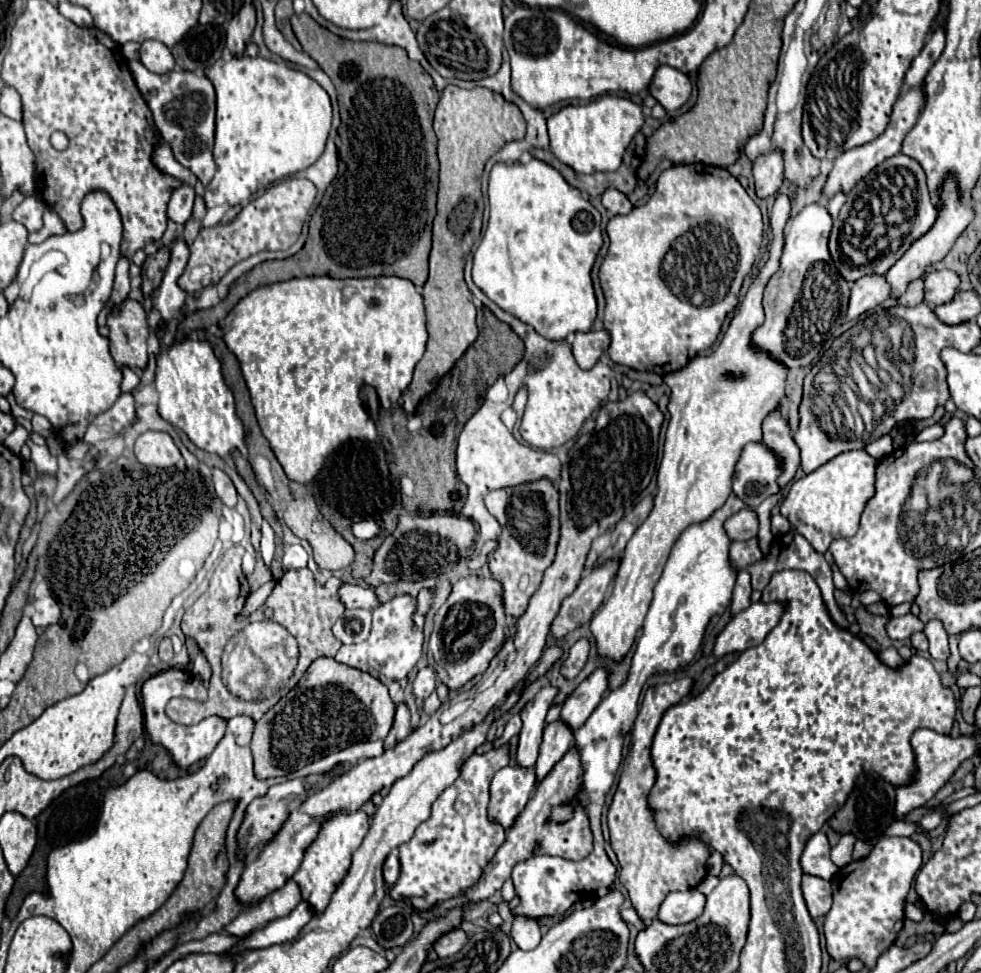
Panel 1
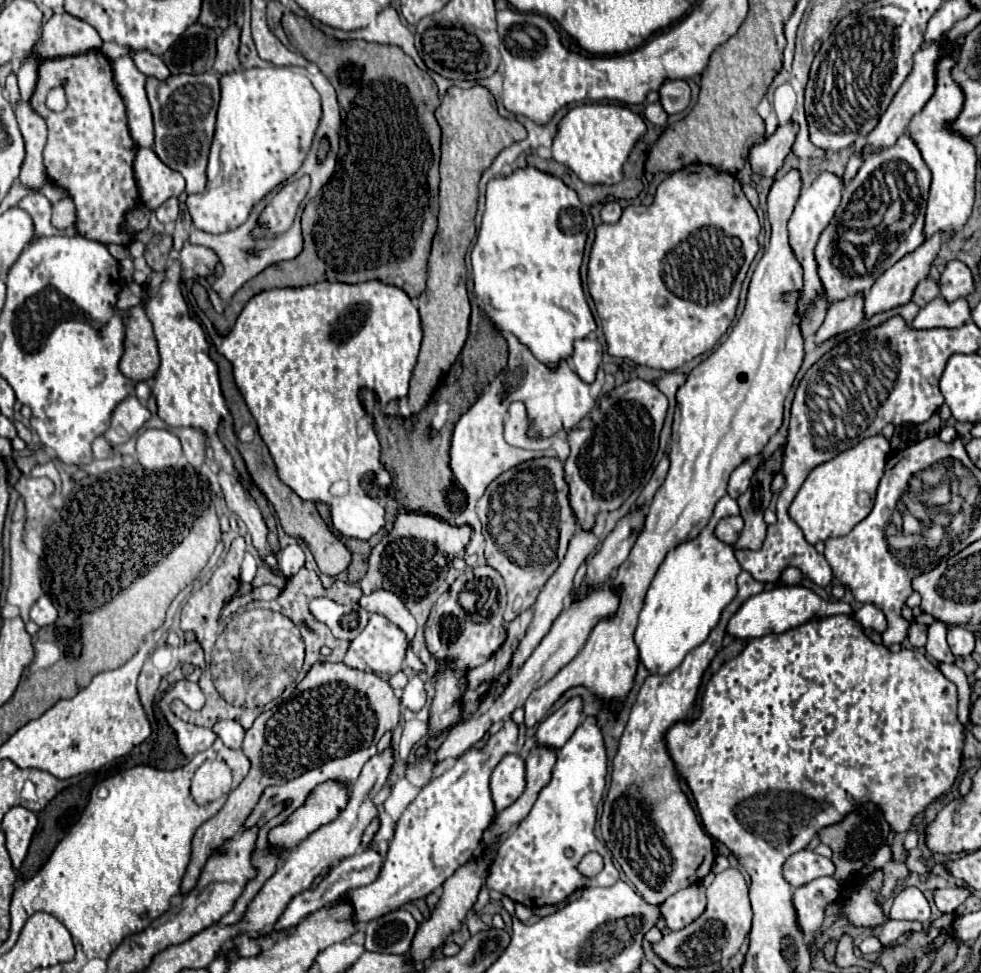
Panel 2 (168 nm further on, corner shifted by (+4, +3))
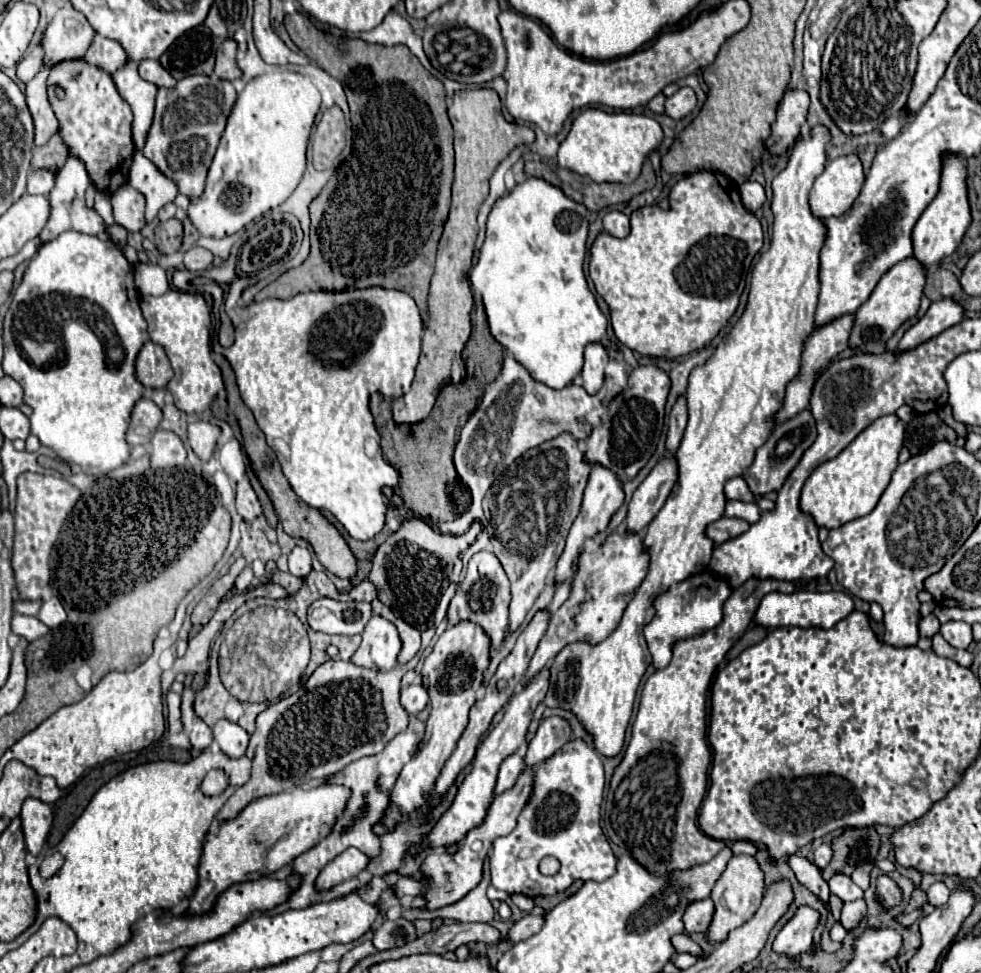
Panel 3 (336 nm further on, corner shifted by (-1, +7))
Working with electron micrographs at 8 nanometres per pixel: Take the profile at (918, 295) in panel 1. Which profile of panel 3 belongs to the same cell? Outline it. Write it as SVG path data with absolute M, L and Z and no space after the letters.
M943 268L927 270L925 296L929 300L941 300L941 298L953 298L959 302L963 300L963 292L961 292L957 276L949 270L943 270Z

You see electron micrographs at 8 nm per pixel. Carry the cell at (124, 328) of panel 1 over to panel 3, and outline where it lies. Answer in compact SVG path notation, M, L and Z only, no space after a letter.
M145 342L135 360L135 376L145 388L165 388L173 370L165 350L155 342Z

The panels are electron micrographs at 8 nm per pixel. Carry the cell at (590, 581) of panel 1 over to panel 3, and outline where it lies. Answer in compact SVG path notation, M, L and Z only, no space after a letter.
M663 458L639 484L629 502L629 512L625 518L625 530L629 534L639 534L649 526L649 522L657 516L657 512L665 504L665 498L669 496L675 480L677 480L675 458Z

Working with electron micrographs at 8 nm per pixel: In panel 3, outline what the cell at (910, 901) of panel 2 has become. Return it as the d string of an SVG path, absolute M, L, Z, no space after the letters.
M935 882L929 890L927 890L927 902L935 908L943 906L947 900L949 900L949 888L943 884L943 882Z

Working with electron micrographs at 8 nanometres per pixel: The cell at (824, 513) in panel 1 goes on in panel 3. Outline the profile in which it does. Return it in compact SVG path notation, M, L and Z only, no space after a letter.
M883 416L865 428L837 458L823 462L807 478L799 508L809 514L819 528L839 528L855 518L867 516L881 498L889 476L897 466L897 456L903 446L905 426L897 416Z

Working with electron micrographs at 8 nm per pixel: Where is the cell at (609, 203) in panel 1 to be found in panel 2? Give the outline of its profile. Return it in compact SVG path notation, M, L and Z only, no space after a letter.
M608 202L608 204L604 204L604 208L602 208L602 222L614 224L614 222L620 220L620 216L622 216L622 208L620 208L618 202Z

